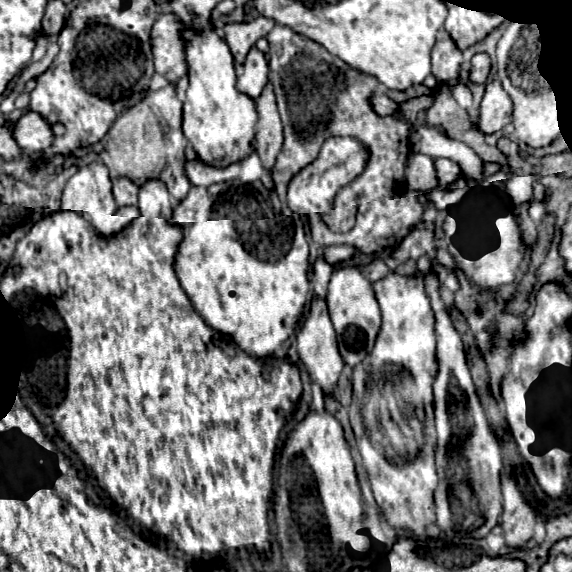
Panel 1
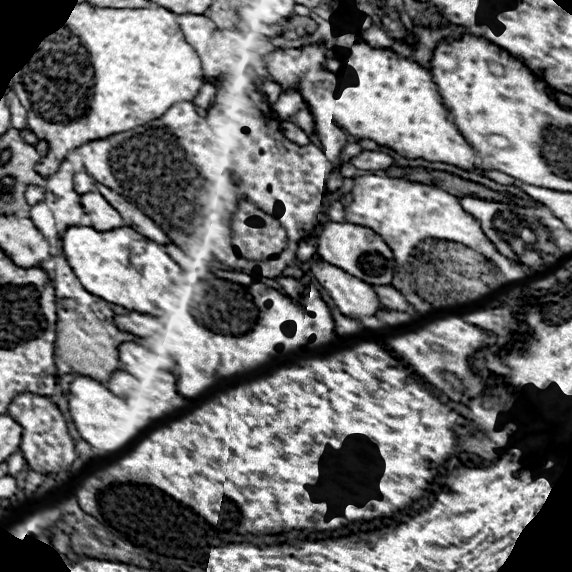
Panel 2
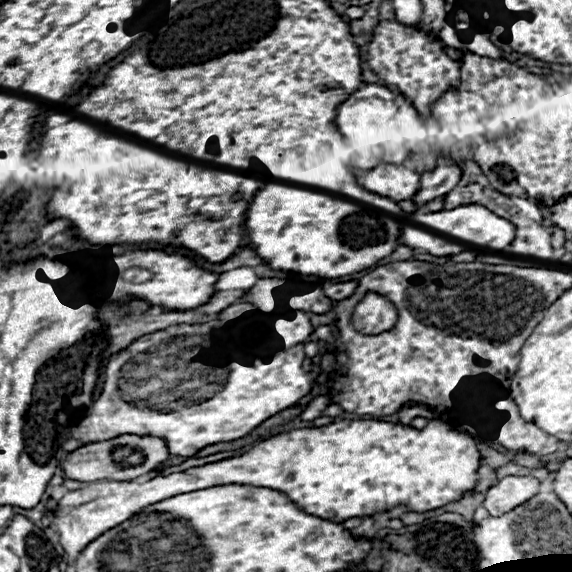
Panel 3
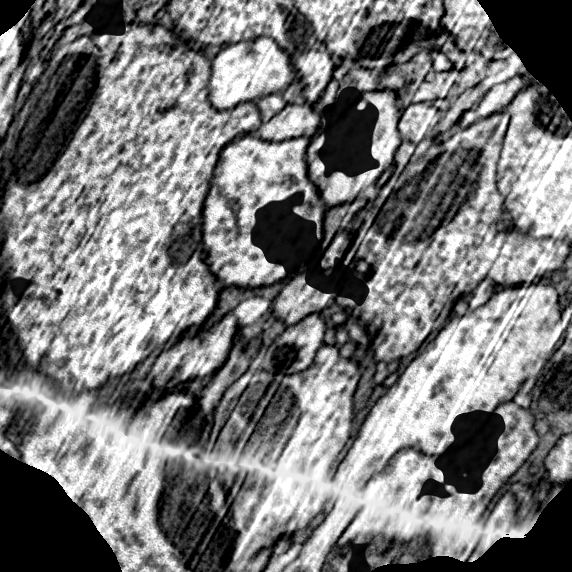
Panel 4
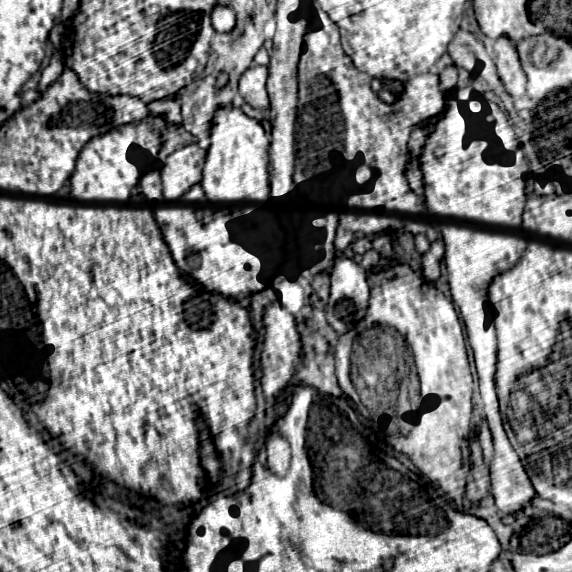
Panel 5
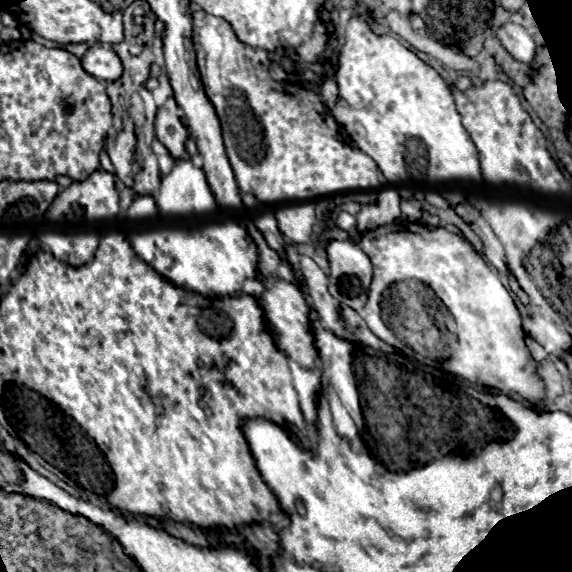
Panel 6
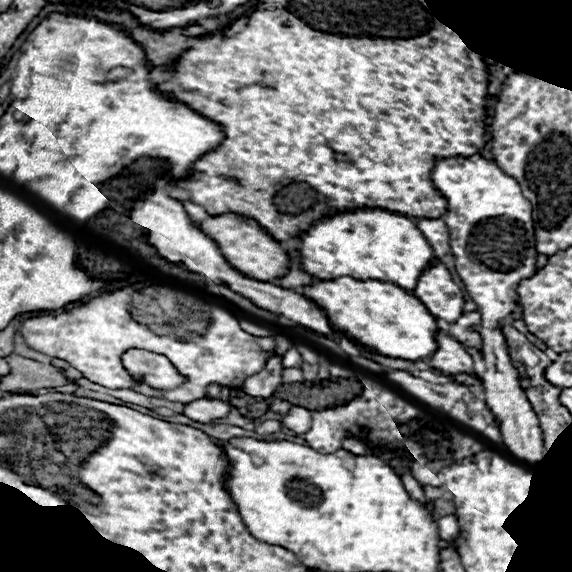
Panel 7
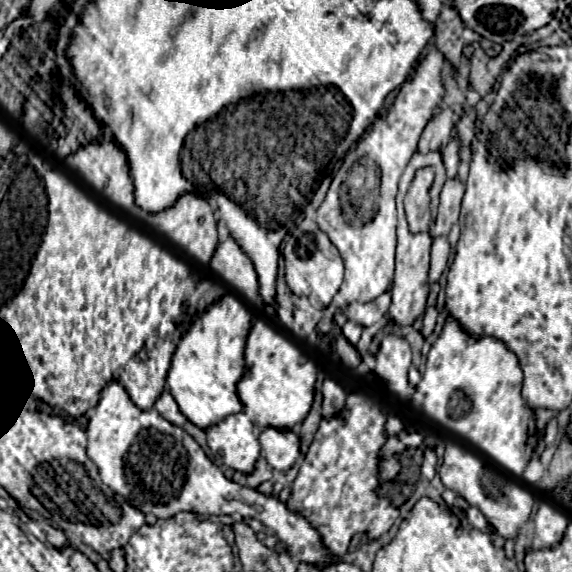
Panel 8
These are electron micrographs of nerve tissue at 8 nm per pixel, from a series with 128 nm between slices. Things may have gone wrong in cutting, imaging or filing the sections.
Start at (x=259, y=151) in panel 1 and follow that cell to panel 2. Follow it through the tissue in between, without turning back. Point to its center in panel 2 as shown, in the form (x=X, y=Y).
(x=132, y=215)

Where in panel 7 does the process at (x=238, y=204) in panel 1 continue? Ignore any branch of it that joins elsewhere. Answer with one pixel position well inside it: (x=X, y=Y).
(x=374, y=244)

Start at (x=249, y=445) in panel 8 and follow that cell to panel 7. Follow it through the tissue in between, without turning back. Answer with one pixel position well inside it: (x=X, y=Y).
(x=442, y=296)

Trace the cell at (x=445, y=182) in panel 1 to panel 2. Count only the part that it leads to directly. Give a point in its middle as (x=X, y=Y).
(x=285, y=107)

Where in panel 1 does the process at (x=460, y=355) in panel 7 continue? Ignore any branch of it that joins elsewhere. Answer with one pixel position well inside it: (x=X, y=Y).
(x=254, y=82)

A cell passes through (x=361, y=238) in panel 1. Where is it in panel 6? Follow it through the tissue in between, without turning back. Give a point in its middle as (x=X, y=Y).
(x=284, y=139)

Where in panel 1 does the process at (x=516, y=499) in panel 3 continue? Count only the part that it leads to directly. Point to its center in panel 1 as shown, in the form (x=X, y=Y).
(x=496, y=111)

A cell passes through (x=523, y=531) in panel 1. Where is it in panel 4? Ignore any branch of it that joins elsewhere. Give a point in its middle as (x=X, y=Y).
(x=444, y=397)

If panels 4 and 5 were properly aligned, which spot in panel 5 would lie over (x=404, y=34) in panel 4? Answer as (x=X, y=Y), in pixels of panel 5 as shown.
(x=183, y=37)

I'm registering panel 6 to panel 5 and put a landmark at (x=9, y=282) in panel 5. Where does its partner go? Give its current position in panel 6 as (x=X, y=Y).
(x=37, y=399)

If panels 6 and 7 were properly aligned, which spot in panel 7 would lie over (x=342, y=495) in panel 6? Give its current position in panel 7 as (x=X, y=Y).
(x=93, y=157)

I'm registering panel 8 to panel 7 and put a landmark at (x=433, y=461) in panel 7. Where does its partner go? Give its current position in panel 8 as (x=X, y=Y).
(x=423, y=479)

